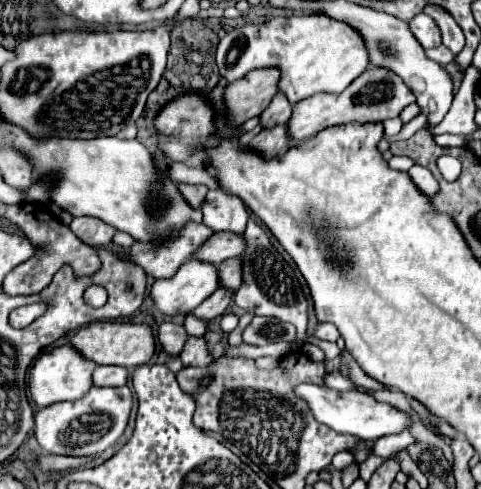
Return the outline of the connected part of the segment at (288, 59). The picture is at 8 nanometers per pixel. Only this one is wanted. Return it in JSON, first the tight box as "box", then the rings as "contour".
{"box":[217,14,369,104],"contour":[[[295,14],[231,30],[217,46],[217,66],[227,82],[243,78],[243,74],[255,68],[281,68],[279,90],[295,104],[317,92],[341,92],[347,88],[367,70],[369,50],[363,36],[345,22],[323,14]]]}

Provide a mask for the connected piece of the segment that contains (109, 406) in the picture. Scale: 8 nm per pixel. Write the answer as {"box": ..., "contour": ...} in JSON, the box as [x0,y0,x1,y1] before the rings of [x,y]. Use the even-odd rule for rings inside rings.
{"box":[35,386,133,456],"contour":[[[127,386],[91,388],[83,400],[55,402],[35,414],[35,438],[43,450],[61,456],[91,456],[107,450],[123,434],[133,396]]]}

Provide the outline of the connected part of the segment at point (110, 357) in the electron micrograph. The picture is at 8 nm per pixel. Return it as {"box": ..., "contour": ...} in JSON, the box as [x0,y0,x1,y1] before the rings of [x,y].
{"box":[71,320,155,368],"contour":[[[101,320],[93,322],[89,326],[83,326],[77,330],[77,334],[71,338],[71,344],[81,350],[81,354],[95,364],[115,364],[115,366],[127,366],[135,368],[141,364],[147,364],[155,352],[155,338],[149,324],[133,324],[133,322],[111,322]]]}

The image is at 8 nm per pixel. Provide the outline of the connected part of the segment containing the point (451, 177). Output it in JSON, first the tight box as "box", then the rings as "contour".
{"box":[437,155,462,182],"contour":[[[451,155],[441,156],[441,158],[437,160],[437,166],[439,166],[441,174],[445,176],[445,180],[449,182],[455,181],[459,177],[462,169],[459,159]]]}

